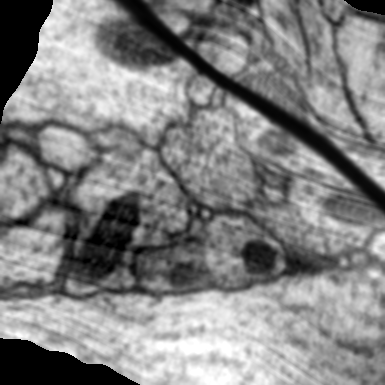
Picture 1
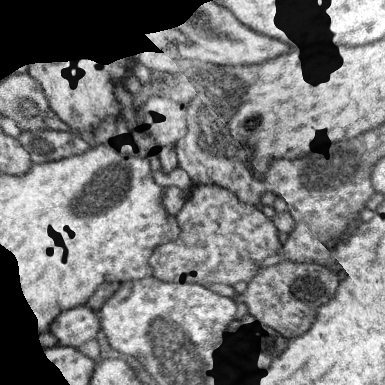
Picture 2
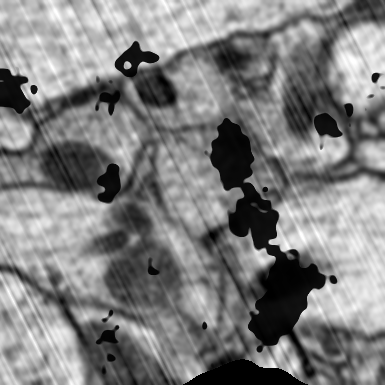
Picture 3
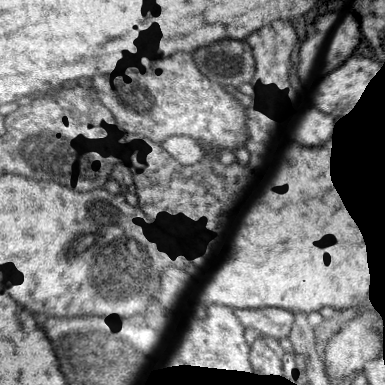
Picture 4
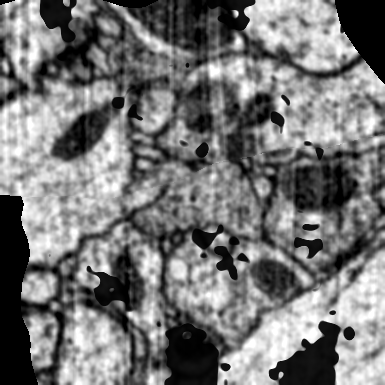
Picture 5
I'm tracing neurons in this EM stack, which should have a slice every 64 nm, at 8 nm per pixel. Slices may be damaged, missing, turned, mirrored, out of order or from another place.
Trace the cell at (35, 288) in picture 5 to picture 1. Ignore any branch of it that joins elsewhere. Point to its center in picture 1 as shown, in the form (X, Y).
(63, 146)

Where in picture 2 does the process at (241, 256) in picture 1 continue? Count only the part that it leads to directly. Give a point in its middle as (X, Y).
(283, 297)

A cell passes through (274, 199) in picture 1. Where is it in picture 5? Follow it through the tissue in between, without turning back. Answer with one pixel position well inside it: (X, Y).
(262, 186)

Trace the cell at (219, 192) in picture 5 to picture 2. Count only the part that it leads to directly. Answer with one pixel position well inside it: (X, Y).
(221, 238)

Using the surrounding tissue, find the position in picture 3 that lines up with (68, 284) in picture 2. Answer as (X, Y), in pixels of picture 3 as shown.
(366, 194)

